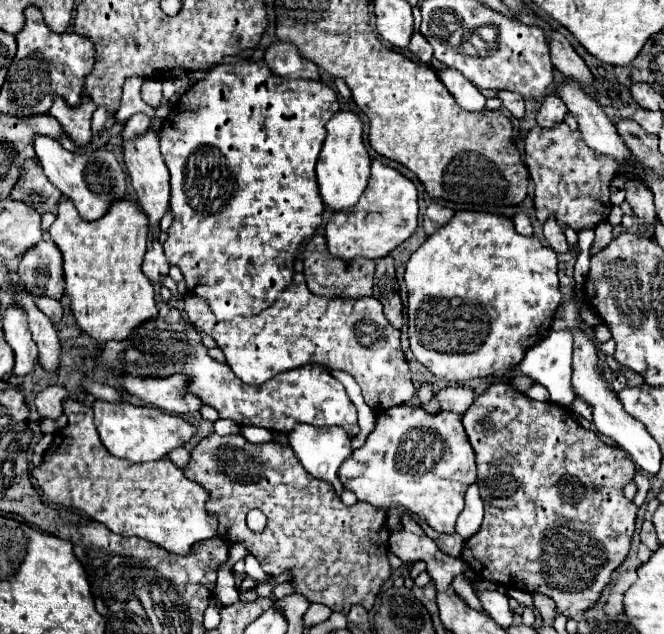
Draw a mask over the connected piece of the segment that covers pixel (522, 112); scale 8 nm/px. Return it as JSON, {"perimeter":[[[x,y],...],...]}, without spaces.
{"perimeter":[[[496,92],[498,98],[502,100],[504,108],[516,118],[516,120],[522,120],[526,116],[526,108],[524,108],[524,98],[520,94],[512,94],[512,92]]]}

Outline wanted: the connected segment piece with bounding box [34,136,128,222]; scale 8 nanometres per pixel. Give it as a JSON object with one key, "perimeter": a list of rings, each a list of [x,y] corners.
{"perimeter":[[[36,136],[34,138],[36,156],[44,168],[44,176],[52,180],[52,184],[76,206],[82,220],[94,222],[102,218],[110,206],[122,198],[128,196],[126,186],[126,172],[116,160],[116,156],[108,150],[92,150],[92,152],[68,152],[64,150],[54,138],[48,136]]]}

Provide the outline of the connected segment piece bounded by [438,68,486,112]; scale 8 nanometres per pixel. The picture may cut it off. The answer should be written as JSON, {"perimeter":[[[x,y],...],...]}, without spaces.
{"perimeter":[[[442,68],[438,70],[438,78],[440,82],[448,88],[448,92],[456,98],[456,102],[464,108],[464,110],[482,110],[486,104],[486,98],[482,96],[482,92],[478,88],[474,88],[458,70],[452,68]]]}

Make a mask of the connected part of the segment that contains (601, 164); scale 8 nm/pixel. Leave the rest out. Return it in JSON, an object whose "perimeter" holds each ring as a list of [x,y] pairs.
{"perimeter":[[[564,122],[550,130],[534,126],[526,134],[524,152],[524,162],[536,186],[534,206],[538,222],[544,224],[550,216],[554,216],[562,230],[586,230],[596,228],[600,222],[606,222],[612,210],[608,188],[620,170],[612,156],[588,148],[582,134],[578,130],[570,130]]]}

